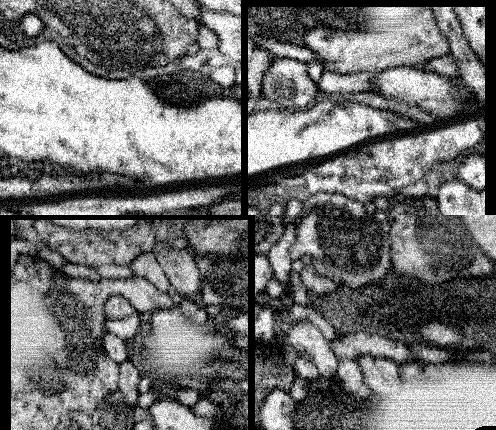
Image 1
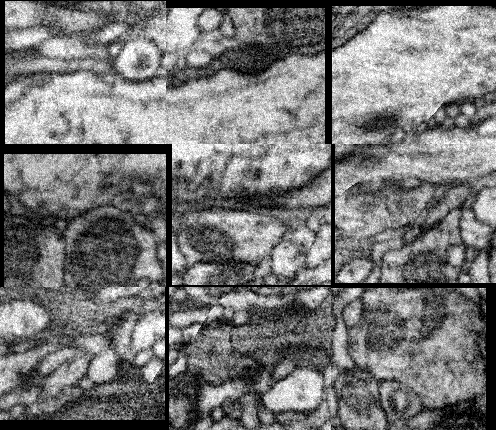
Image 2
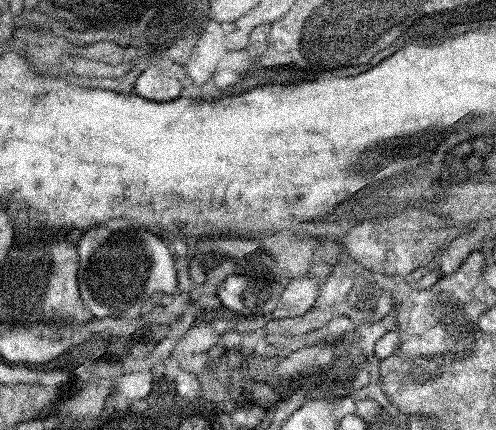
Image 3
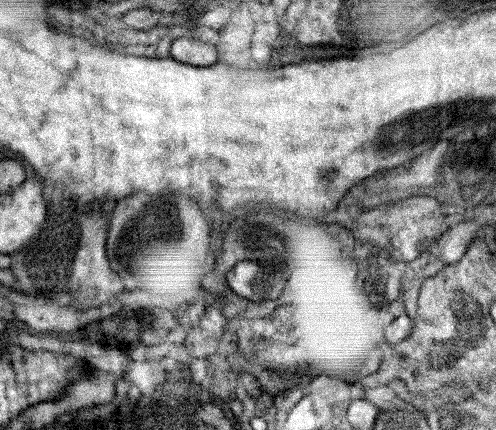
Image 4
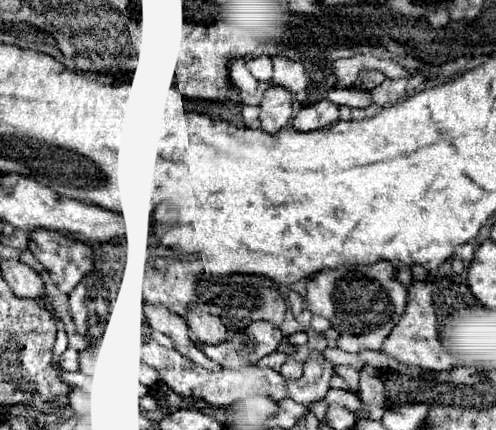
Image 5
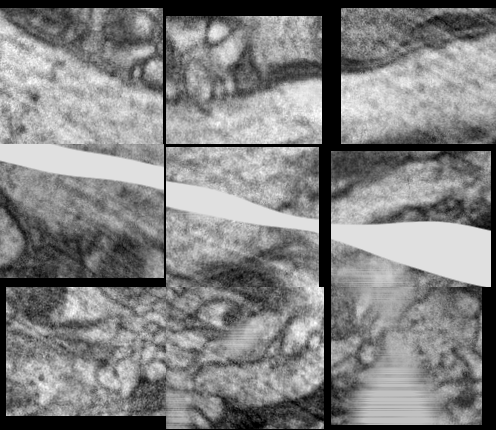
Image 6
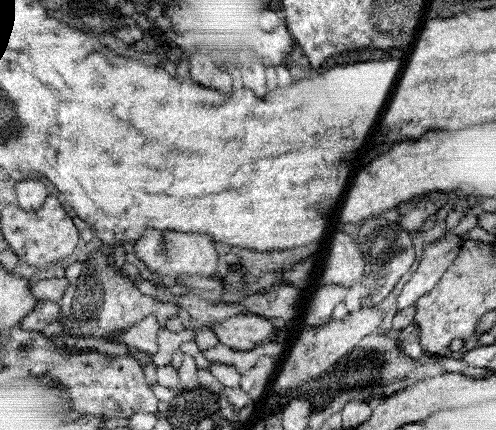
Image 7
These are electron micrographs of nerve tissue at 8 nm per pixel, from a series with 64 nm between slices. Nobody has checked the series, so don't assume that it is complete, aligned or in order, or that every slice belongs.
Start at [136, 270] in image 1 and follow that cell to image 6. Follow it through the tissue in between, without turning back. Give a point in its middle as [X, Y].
[294, 341]

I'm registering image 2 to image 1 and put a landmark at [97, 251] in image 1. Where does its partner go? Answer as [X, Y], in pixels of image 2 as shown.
[376, 218]

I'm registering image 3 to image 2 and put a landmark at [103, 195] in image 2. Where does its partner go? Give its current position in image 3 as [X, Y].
[121, 205]

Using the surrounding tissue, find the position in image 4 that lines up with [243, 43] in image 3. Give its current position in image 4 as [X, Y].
[279, 17]

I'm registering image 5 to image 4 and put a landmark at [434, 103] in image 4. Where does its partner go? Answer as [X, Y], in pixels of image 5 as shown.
[29, 134]

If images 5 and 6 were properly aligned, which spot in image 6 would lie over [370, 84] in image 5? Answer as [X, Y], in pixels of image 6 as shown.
[116, 38]

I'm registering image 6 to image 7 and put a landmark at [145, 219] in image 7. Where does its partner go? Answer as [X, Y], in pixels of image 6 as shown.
[100, 227]

